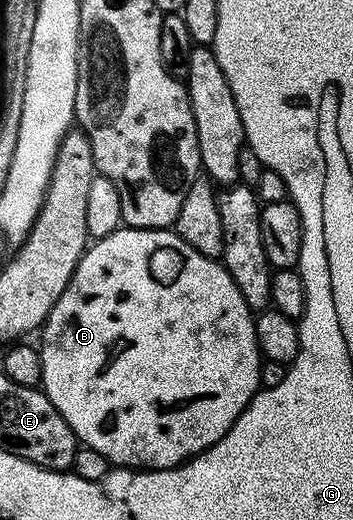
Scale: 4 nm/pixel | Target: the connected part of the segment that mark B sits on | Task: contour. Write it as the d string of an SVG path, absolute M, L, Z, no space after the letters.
M120 228L109 236L92 241L83 251L83 259L77 264L75 275L69 280L65 292L61 292L61 300L53 304L53 312L49 312L41 327L43 346L38 347L43 369L41 389L49 396L53 408L57 408L61 416L65 416L69 428L73 428L80 443L101 452L101 456L110 460L112 467L137 471L171 470L175 466L182 466L201 451L220 445L227 437L229 428L233 428L237 416L241 416L243 409L259 393L259 377L263 374L264 363L261 361L255 335L255 320L256 315L249 308L249 304L245 304L245 296L241 296L241 288L233 284L233 276L229 276L222 261L201 256L201 252L193 248L193 244L185 244L185 240L181 240L181 236L171 228Z

